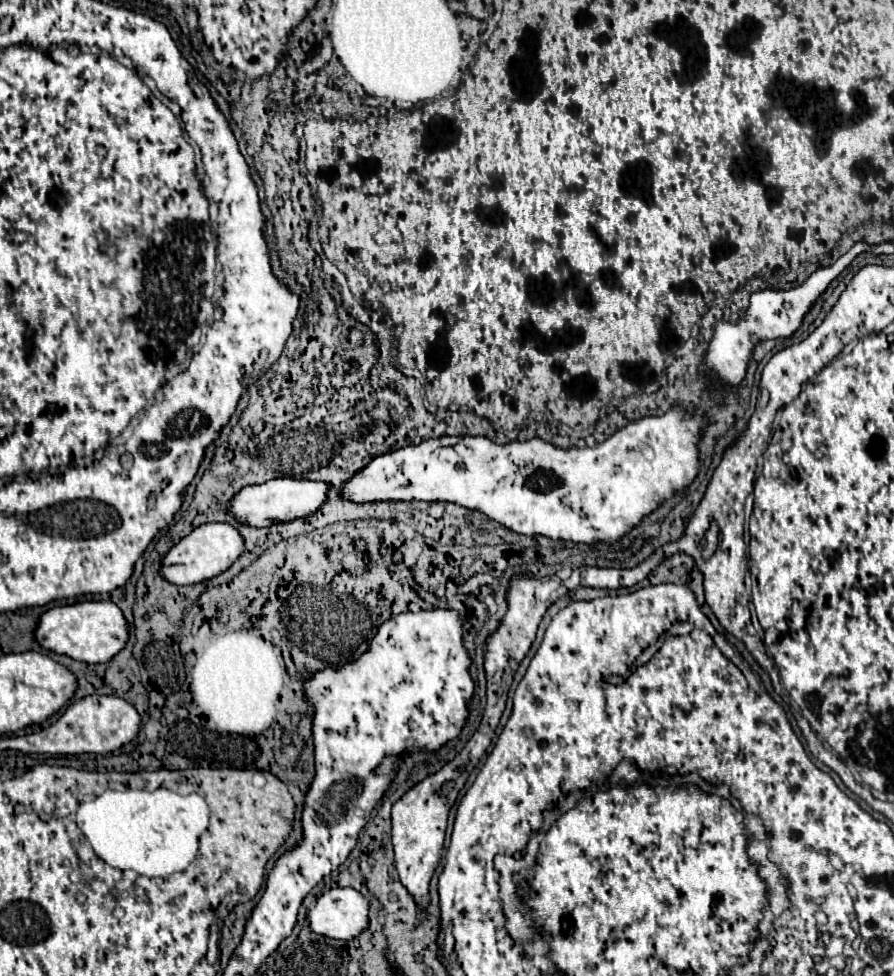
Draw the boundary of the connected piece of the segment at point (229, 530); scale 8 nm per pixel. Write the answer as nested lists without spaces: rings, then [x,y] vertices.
[[[202,524],[180,538],[162,558],[160,574],[170,584],[196,584],[224,572],[244,550],[244,540],[230,524]]]

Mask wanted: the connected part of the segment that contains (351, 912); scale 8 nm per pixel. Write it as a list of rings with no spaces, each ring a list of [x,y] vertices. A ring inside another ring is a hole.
[[[332,888],[308,910],[308,926],[322,936],[350,940],[368,926],[368,902],[354,888]]]

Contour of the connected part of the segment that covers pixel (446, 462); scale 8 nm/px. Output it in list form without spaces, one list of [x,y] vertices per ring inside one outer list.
[[[672,408],[670,412],[666,412],[664,416],[648,416],[642,418],[638,422],[628,424],[626,428],[618,430],[616,434],[612,434],[610,438],[606,438],[602,444],[596,444],[594,448],[570,448],[570,450],[562,450],[556,448],[540,438],[532,438],[526,442],[510,442],[510,444],[494,444],[488,438],[472,438],[472,436],[442,436],[442,438],[432,438],[432,440],[424,440],[420,444],[412,444],[412,446],[404,446],[380,456],[374,456],[364,468],[360,468],[358,472],[354,472],[354,476],[350,476],[342,490],[340,496],[342,500],[348,502],[356,502],[356,504],[364,504],[364,502],[380,502],[380,500],[444,500],[444,502],[456,502],[460,506],[466,506],[470,510],[480,510],[484,512],[488,518],[500,522],[502,526],[514,530],[514,532],[522,532],[522,534],[542,534],[548,536],[552,540],[572,540],[572,542],[584,542],[584,544],[592,544],[592,542],[614,542],[618,538],[622,538],[632,526],[636,526],[642,516],[650,514],[662,500],[670,498],[674,494],[674,490],[680,490],[684,486],[688,486],[698,472],[698,450],[696,450],[696,440],[698,440],[698,430],[704,428],[704,418],[702,416],[690,416],[688,412],[684,412],[682,408]]]

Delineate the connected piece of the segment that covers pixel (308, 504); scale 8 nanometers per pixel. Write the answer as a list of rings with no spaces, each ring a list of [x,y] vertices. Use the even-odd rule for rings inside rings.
[[[274,478],[262,484],[244,486],[228,500],[228,514],[234,516],[240,524],[248,526],[270,526],[274,522],[294,520],[298,516],[310,516],[324,502],[328,484],[312,480],[294,480],[294,478]]]

